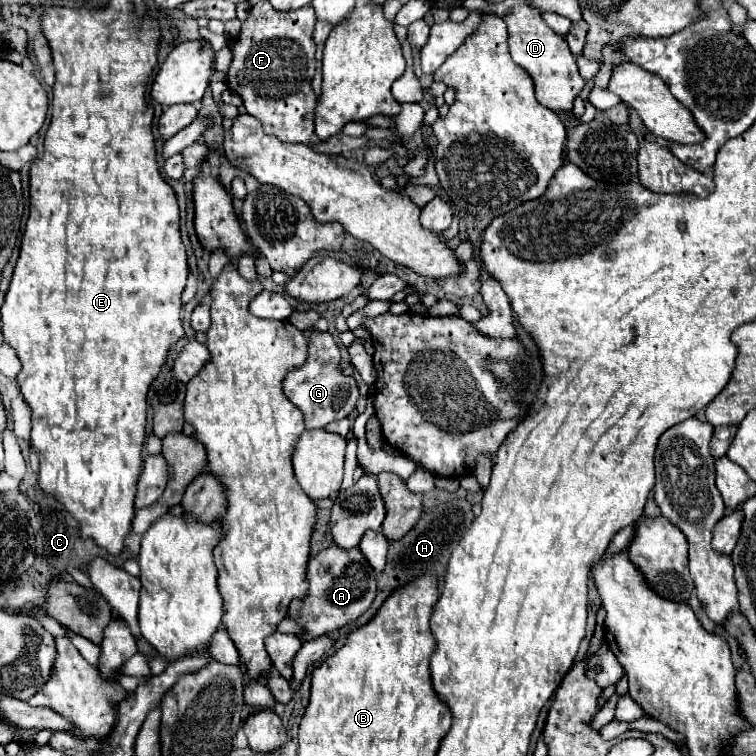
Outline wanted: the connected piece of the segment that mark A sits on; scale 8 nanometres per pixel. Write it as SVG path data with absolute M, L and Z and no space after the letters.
M330 545L318 557L310 559L306 581L308 581L308 595L304 599L294 599L288 607L290 613L288 619L296 621L304 629L304 633L300 635L302 643L326 635L330 631L336 631L346 623L354 621L360 613L364 613L370 607L370 603L376 597L374 571L358 549L342 551L340 547Z

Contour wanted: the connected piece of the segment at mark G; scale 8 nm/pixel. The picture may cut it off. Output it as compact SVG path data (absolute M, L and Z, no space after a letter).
M312 331L304 365L286 373L282 379L282 389L284 395L302 411L308 429L324 429L328 423L348 417L358 401L356 381L340 371L340 347L328 331Z

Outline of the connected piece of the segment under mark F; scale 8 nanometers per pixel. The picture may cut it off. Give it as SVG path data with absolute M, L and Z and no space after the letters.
M262 1L250 9L238 39L230 43L234 53L234 61L228 69L230 91L236 91L242 97L246 111L262 123L264 133L280 141L312 143L314 139L314 23L316 19L312 5L280 13L274 11L268 1Z

